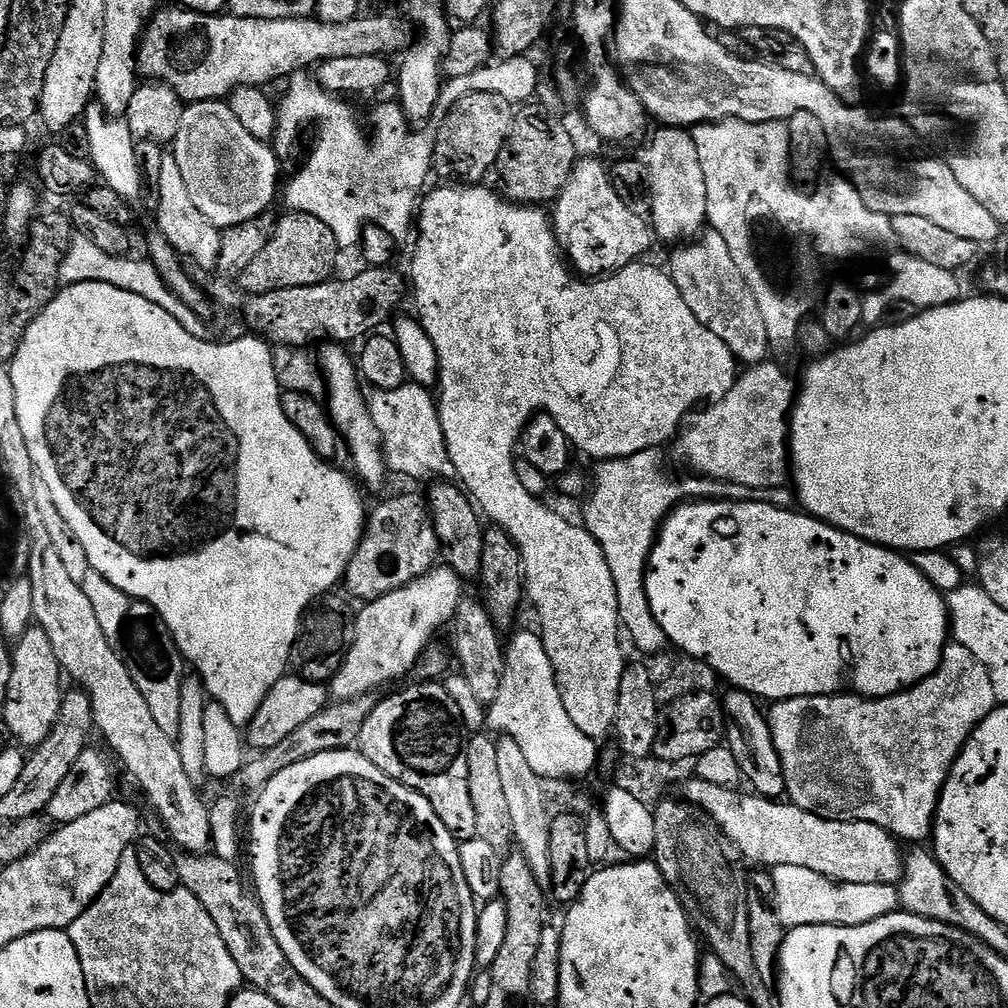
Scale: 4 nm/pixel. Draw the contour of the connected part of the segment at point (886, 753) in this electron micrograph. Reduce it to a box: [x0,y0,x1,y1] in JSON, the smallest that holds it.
[766,642,998,842]

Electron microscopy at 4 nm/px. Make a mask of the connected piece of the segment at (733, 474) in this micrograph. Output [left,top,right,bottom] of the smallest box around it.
[671,363,798,488]

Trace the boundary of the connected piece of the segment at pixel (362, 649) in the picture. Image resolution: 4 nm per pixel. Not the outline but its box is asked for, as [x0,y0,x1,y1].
[330,566,465,701]

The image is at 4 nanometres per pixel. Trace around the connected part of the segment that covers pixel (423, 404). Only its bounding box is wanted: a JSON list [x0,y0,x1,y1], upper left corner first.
[370,382,456,482]

